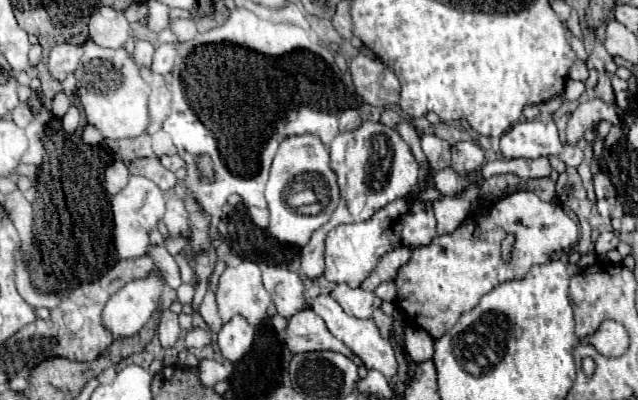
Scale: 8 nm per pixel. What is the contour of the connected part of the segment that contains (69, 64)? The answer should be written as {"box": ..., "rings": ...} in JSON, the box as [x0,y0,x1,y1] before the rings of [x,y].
{"box":[47,43,83,83],"rings":[[[69,43],[55,45],[49,53],[47,69],[59,83],[63,83],[67,79],[67,75],[77,69],[81,55],[83,55],[83,47],[79,47],[79,45],[69,45]]]}

